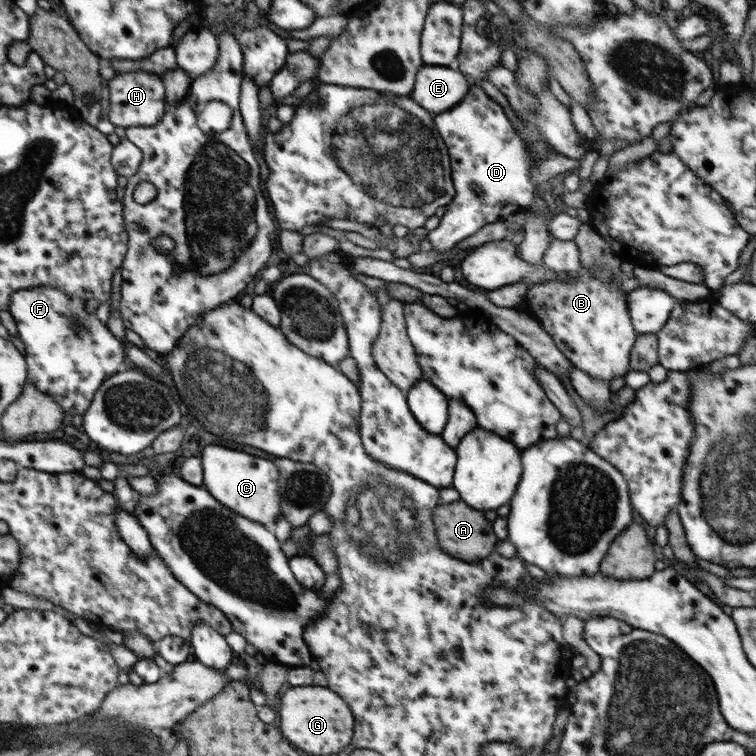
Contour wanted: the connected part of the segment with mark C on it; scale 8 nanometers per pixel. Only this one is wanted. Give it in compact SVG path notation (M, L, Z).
M210 444L202 452L201 465L205 489L226 508L268 527L272 527L280 516L284 517L280 509L280 471L275 462Z

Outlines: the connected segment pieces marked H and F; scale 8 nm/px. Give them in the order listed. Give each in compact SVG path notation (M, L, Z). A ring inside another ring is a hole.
M132 71L120 73L118 72L112 79L109 80L109 88L105 92L105 104L108 104L108 120L116 126L128 128L129 126L135 127L149 127L160 122L166 112L168 105L165 99L165 86L161 75L147 71Z
M35 287L23 289L12 296L9 310L16 323L18 334L14 337L23 342L26 358L29 361L29 381L38 390L53 395L66 414L83 416L93 404L96 392L113 374L122 369L126 350L122 342L108 330L107 324L100 321L96 311L90 312L85 297L66 295L56 287Z

